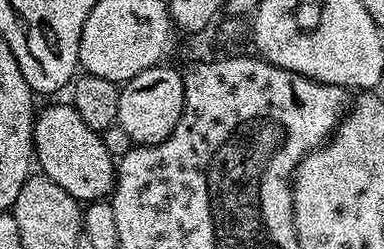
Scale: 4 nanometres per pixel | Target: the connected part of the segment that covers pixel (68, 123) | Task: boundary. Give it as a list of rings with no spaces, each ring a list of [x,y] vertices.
[[[72,104],[49,105],[36,114],[33,123],[33,151],[36,164],[41,164],[40,172],[50,177],[67,195],[82,203],[104,201],[112,194],[117,180],[115,158],[101,142],[101,134],[96,133],[83,119]]]

